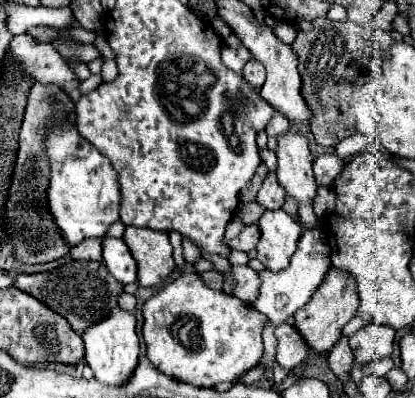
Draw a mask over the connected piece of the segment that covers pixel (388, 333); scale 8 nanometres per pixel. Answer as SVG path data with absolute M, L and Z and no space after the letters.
M369 324L357 330L353 336L349 336L349 346L355 356L353 366L365 366L373 360L391 356L393 340L395 340L395 330L381 324Z

